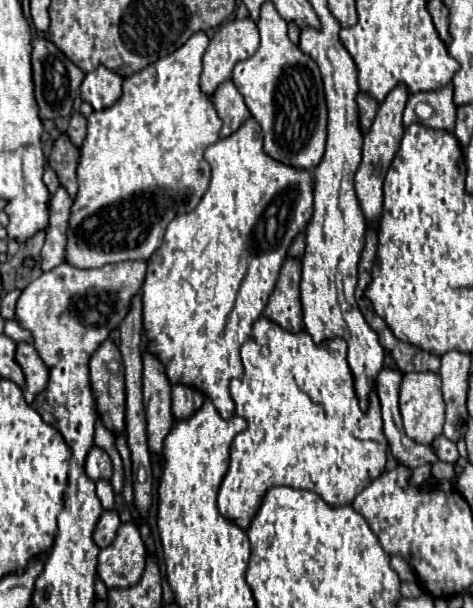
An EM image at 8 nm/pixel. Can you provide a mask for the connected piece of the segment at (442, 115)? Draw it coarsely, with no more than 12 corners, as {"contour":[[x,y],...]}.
{"contour":[[453,84],[439,90],[411,94],[403,124],[417,122],[413,108],[427,102],[435,114],[425,122],[429,128],[455,128],[457,106]]}

